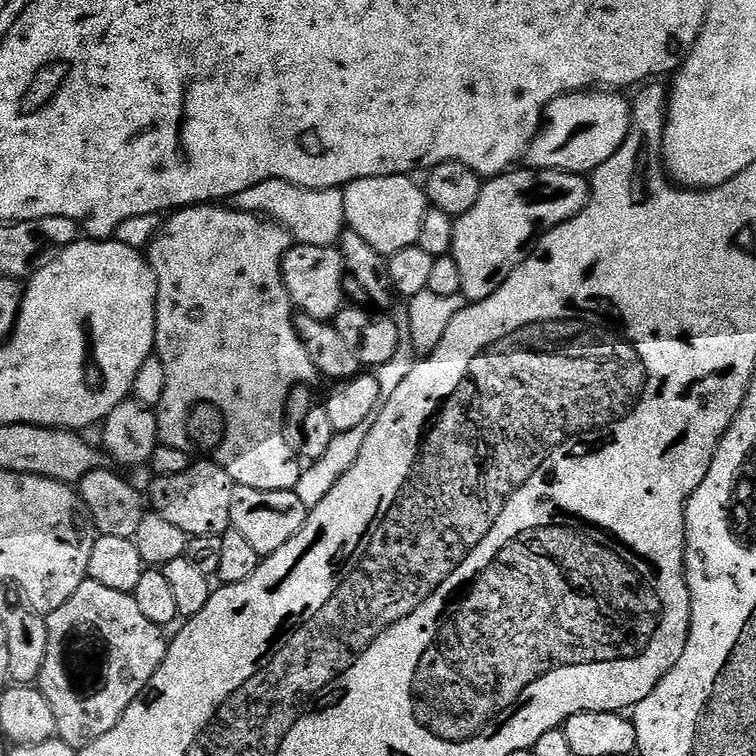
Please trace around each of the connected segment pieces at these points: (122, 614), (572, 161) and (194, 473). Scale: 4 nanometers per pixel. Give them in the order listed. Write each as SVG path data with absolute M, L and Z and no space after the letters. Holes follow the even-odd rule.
M89 579L84 580L58 610L47 613L46 619L48 645L38 687L50 702L50 710L54 710L56 736L79 750L102 738L106 730L114 730L118 718L147 693L148 684L156 679L156 673L163 669L164 660L170 654L170 640L167 635L164 637L165 629L161 625L142 615L142 609L130 592L110 590L110 586ZM75 633L79 635L72 640L73 648L64 648L64 643Z
M585 90L567 92L548 104L540 130L528 147L529 168L553 168L567 172L591 174L626 142L632 121L629 97L620 90Z
M204 458L193 462L182 474L156 476L153 481L151 511L162 514L166 522L178 526L190 538L202 534L223 536L231 528L230 494L234 485L232 476L222 466Z

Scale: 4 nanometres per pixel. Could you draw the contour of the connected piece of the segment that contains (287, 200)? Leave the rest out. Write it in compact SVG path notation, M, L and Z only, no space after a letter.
M267 180L242 190L234 197L234 206L240 212L252 212L275 220L292 233L293 241L310 246L336 246L346 227L346 202L339 188L303 188L285 180Z

